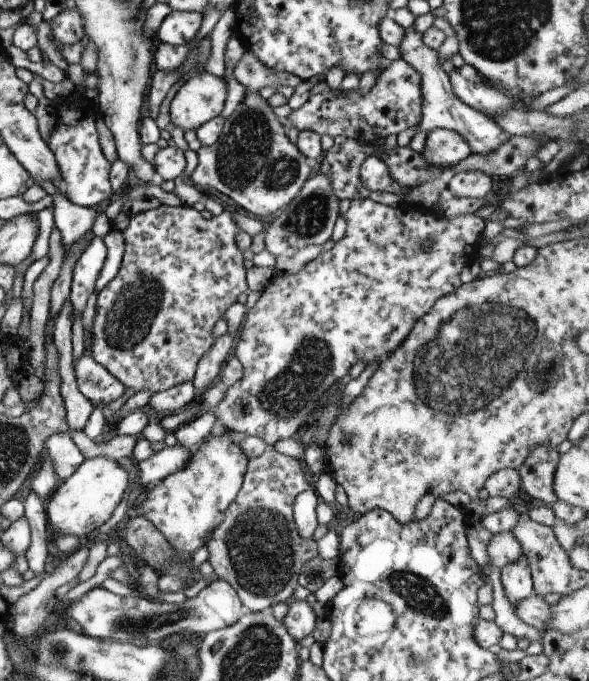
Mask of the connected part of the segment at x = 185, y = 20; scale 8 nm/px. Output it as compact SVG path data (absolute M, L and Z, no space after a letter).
M172 11L160 24L157 40L172 46L184 46L198 34L202 18L200 12Z

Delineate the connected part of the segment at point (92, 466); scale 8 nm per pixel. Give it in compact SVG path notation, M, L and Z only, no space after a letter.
M94 457L85 461L56 490L46 502L46 512L53 538L58 534L78 536L80 540L100 528L114 514L119 502L130 488L130 474L117 460L110 457Z

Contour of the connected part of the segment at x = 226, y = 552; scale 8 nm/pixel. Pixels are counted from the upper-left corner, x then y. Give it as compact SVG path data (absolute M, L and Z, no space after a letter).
M268 445L262 456L249 459L238 496L227 508L224 520L214 529L206 544L213 572L236 590L245 611L260 613L264 608L270 608L279 602L294 602L294 588L299 584L303 564L320 557L318 542L302 538L293 517L294 499L311 487L313 486L304 476L302 462L276 451L273 446Z

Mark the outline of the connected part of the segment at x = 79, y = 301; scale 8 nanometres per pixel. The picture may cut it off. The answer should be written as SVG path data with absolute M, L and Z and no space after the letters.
M92 236L72 272L73 279L69 296L72 310L74 310L74 320L72 322L86 308L86 302L88 302L90 294L96 289L98 272L102 270L104 262L106 262L104 239L100 236Z

